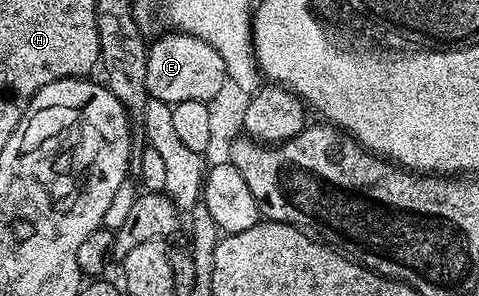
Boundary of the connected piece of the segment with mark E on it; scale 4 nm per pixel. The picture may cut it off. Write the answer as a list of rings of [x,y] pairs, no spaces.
[[[168,33],[149,44],[147,53],[147,93],[168,104],[180,101],[210,103],[227,86],[225,60],[220,53],[198,36]]]

